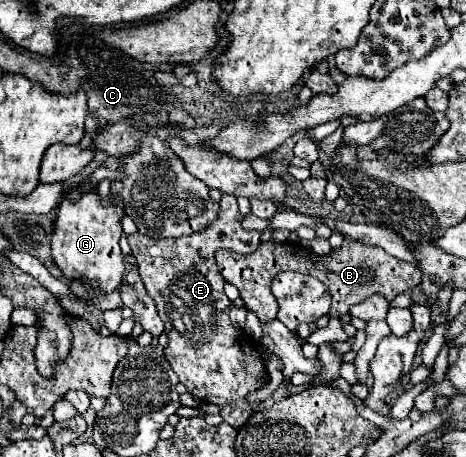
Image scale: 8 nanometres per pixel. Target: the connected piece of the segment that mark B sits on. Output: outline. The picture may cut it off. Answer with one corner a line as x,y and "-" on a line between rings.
260,242
260,246
252,254
236,254
232,250
218,250
216,262
220,274
226,282
234,284
240,290
240,298
244,306
260,318
260,322
272,322
278,314
278,304
274,294
270,292
272,278
286,268
294,268
296,272
310,274
320,282
328,284
332,294
330,316
344,316
354,302
362,302
362,298
370,294
384,294
388,300
394,300
398,294
418,286
418,268
408,262
398,262
398,258
378,250
378,246
358,246
358,242
342,242
338,250
332,250
328,256
318,256
312,250
290,244
290,242

